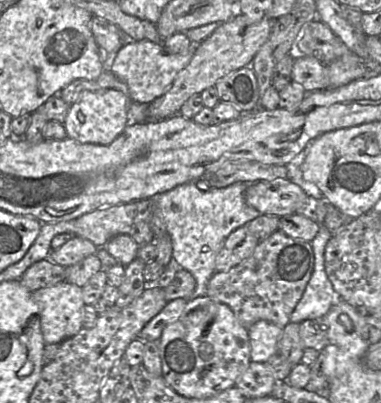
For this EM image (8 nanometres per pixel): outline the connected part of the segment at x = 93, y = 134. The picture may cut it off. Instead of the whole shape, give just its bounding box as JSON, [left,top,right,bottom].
[63,89,129,145]

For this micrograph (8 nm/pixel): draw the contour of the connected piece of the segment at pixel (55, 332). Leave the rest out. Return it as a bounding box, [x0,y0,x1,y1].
[33,282,84,344]

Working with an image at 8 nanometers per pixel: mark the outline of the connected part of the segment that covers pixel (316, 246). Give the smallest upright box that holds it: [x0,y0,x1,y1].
[290,226,341,323]

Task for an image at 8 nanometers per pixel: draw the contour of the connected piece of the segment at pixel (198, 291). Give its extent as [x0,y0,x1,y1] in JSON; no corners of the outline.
[149,182,261,299]

